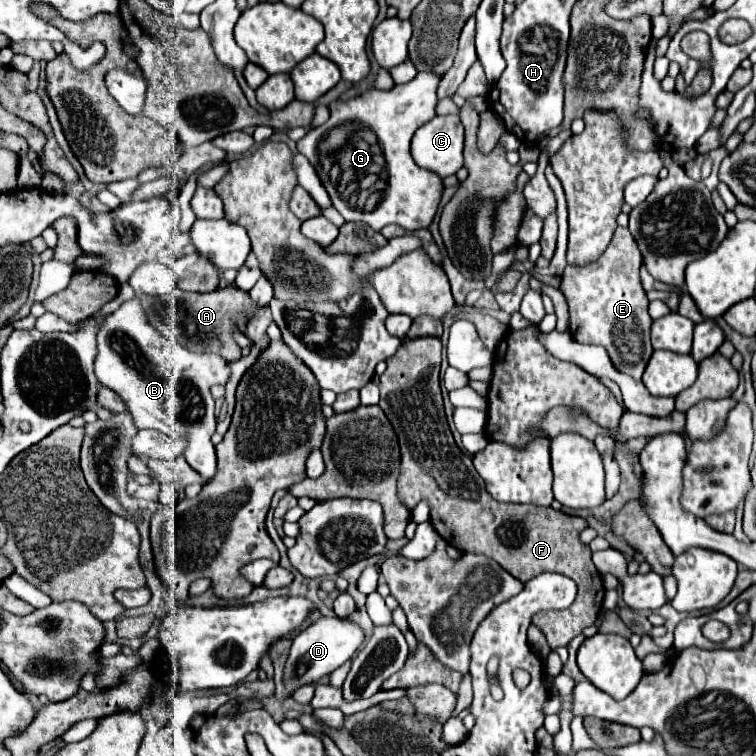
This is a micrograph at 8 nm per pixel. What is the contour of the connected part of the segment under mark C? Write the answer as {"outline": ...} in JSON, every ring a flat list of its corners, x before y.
{"outline":[[436,115,412,137,414,161,442,179,456,175,456,171,464,165,462,149,464,129,460,117,454,115]]}

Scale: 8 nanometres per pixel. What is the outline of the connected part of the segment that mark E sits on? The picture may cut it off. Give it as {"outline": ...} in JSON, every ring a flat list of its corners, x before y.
{"outline":[[618,227,600,259,586,267,566,265,560,285,570,307,570,333,574,339,578,343,602,345,616,369,632,375,634,379,642,377,654,351,650,343,652,319,648,315,646,291,640,283,640,265,642,255,634,237,628,229]]}

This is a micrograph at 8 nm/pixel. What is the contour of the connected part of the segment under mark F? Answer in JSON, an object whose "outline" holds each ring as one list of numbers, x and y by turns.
{"outline":[[438,337,404,341,394,357,386,359,388,369,380,377,380,407,396,431,402,451,402,473,398,479,400,499,408,509,414,509,420,499,426,499,430,505,430,523,448,545,464,553,482,553,520,581,528,581,528,577,544,571,554,571,576,581,578,595,570,609,538,615,532,621,544,631,552,649,564,647,584,627,594,625,604,599,602,577,592,563,590,547,580,541,580,533,588,523,582,517,572,517,552,507,540,509,536,505,500,503,486,493,472,459,458,449,446,423,438,383,440,347]]}

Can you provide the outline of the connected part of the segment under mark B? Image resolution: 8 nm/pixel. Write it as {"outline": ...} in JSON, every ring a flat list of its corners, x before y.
{"outline":[[138,297,122,303,114,313,110,313,96,333,96,361,94,373,100,385,112,389,124,401,132,421,138,429,156,429,170,437,182,437,188,441,184,451,184,459,192,469,196,469,202,477,212,479,218,471,216,467,216,453,210,441,210,435,216,429,216,415,214,415,214,399,210,395,212,385,226,385,230,377,230,365,218,355,212,353,192,353,176,341,162,337,146,319,146,313,140,307]]}

